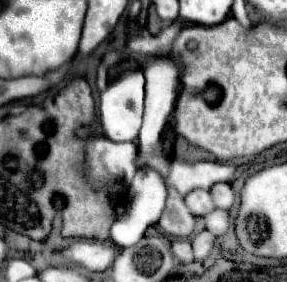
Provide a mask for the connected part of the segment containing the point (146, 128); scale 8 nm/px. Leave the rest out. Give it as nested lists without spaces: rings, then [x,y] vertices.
[[[156,57],[146,65],[146,109],[138,135],[138,155],[150,157],[166,127],[166,119],[174,111],[176,85],[180,67],[168,57]]]

